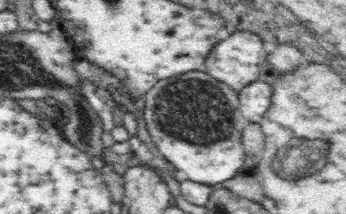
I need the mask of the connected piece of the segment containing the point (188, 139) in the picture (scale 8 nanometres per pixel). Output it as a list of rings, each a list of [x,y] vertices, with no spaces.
[[[190,72],[190,74],[178,74],[176,78],[166,78],[158,82],[154,88],[150,88],[144,94],[142,116],[158,152],[186,180],[220,188],[222,182],[232,180],[238,174],[238,170],[244,166],[246,150],[242,146],[242,132],[248,126],[248,120],[242,114],[238,92],[232,90],[228,84],[212,78],[210,74]]]

